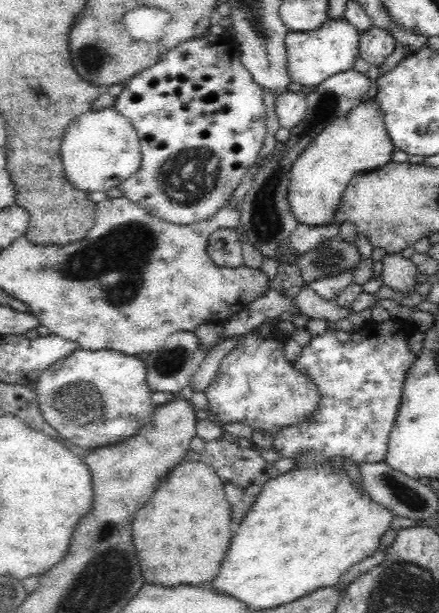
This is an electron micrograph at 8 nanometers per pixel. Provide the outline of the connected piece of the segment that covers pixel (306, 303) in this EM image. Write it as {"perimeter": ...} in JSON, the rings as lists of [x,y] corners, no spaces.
{"perimeter":[[[307,285],[295,296],[295,304],[308,319],[337,322],[352,314],[351,309],[339,306],[335,300],[322,299]]]}

